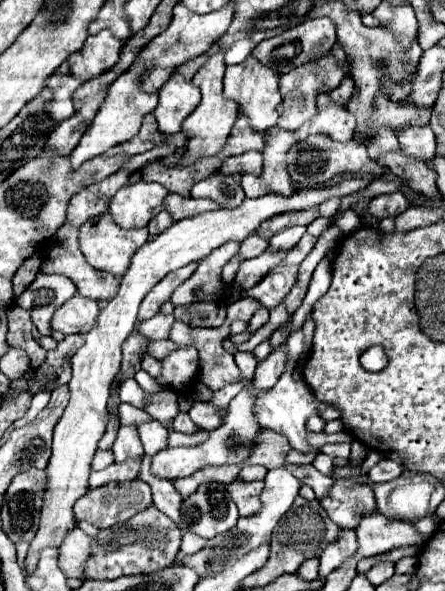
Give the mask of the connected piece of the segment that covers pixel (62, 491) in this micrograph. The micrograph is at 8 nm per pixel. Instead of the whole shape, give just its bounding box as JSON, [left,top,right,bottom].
[26,177,372,573]

